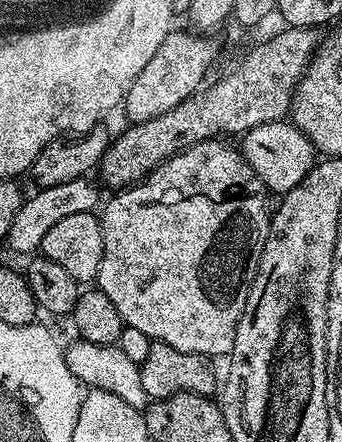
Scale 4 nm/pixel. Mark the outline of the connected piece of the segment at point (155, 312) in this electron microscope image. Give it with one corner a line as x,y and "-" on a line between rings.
218,138
205,140
190,148
185,148
183,152
176,153
173,158
166,160
159,168
154,169
145,180
131,184
129,188
115,191
111,195
114,197
107,202
106,209
104,209
104,204
100,212
104,254
100,258
100,270
96,284
104,294
108,294
112,306
116,306
116,310
120,310
123,325
148,334
151,342
167,344
176,350
184,350
188,354
207,358
229,357
232,346
236,342
236,326
240,322
250,287
254,285
254,279
258,273
258,263
262,257
264,242
268,238
271,218
268,208
266,212
268,190
260,182
260,178
252,170
252,166
248,166
246,157
242,155
241,151
235,145
233,148
230,144
221,144
222,142

